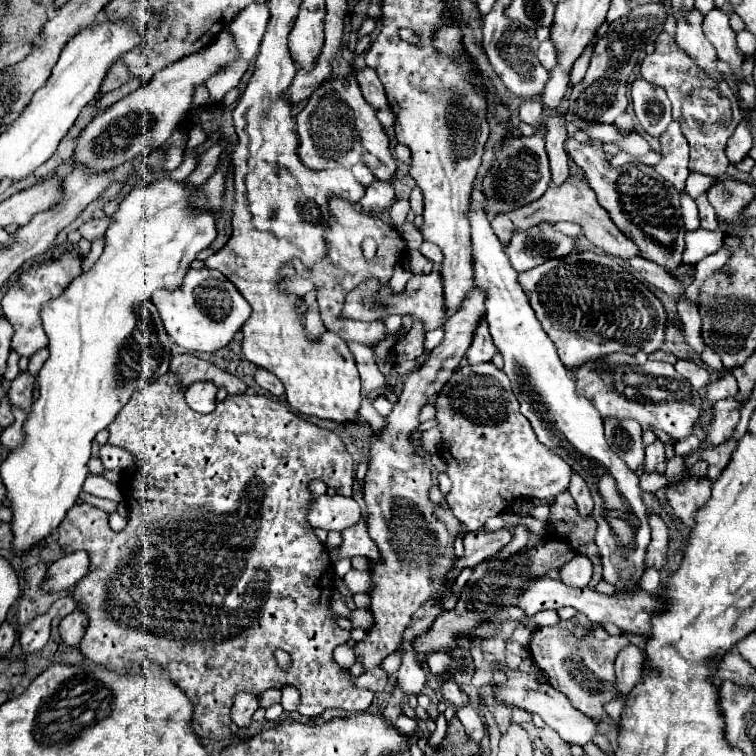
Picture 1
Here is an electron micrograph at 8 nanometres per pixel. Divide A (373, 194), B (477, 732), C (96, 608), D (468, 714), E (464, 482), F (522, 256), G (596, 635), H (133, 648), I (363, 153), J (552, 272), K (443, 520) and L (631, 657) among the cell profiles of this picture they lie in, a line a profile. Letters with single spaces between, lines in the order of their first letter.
A
B D
C H
E
F
G
I
J
K
L

